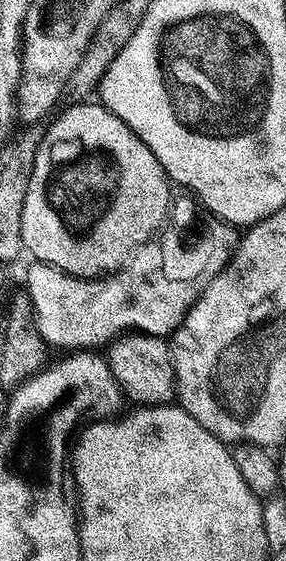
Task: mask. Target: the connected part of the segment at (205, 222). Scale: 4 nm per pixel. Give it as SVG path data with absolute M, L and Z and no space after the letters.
M183 196L171 198L167 218L154 243L141 245L132 254L130 263L107 274L103 279L72 277L45 261L31 262L26 292L33 301L36 329L46 342L55 341L56 349L60 351L92 351L100 347L96 345L107 346L113 338L125 331L163 338L175 333L176 328L184 322L186 314L192 310L192 304L203 295L206 286L228 265L238 244L235 226L213 217L201 208L195 196Z

